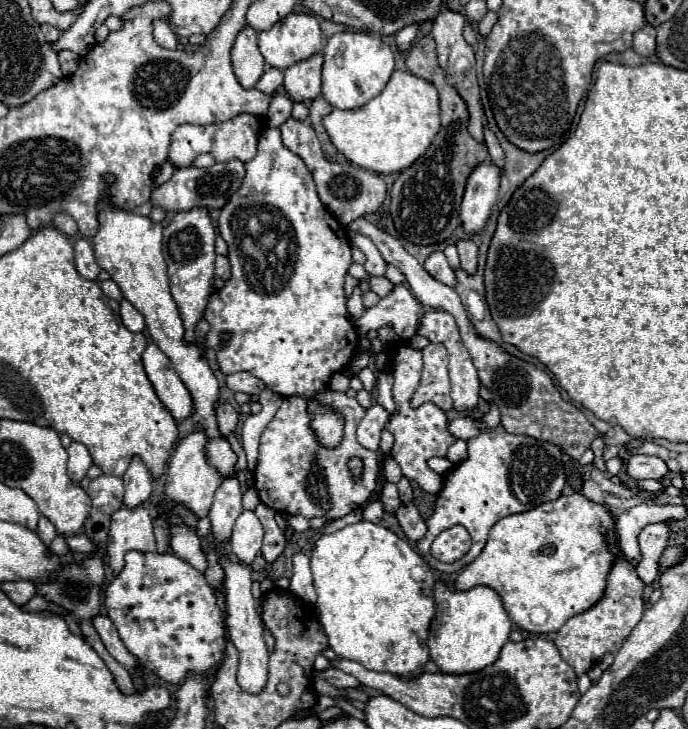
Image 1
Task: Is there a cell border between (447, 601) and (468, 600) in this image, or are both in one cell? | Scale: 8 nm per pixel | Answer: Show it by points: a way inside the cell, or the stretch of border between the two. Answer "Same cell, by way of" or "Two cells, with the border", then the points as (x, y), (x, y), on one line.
Same cell, by way of (457, 596)

